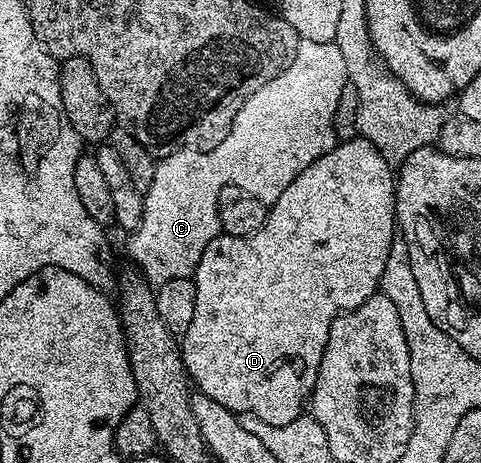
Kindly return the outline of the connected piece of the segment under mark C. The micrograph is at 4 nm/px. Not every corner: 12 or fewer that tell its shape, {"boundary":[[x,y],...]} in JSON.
{"boundary":[[335,42],[242,102],[234,139],[156,160],[131,263],[195,277],[222,186],[276,199],[336,147]]}

